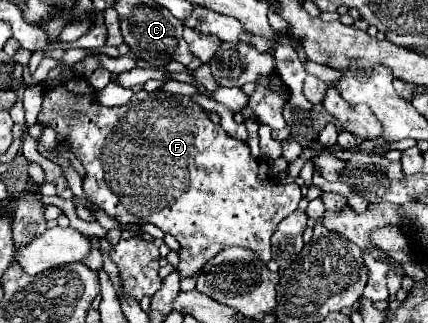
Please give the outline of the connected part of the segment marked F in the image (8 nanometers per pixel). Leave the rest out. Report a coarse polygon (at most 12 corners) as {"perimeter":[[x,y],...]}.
{"perimeter":[[87,79],[37,123],[121,225],[153,223],[179,277],[225,247],[271,261],[303,199],[189,97],[103,107]]}

